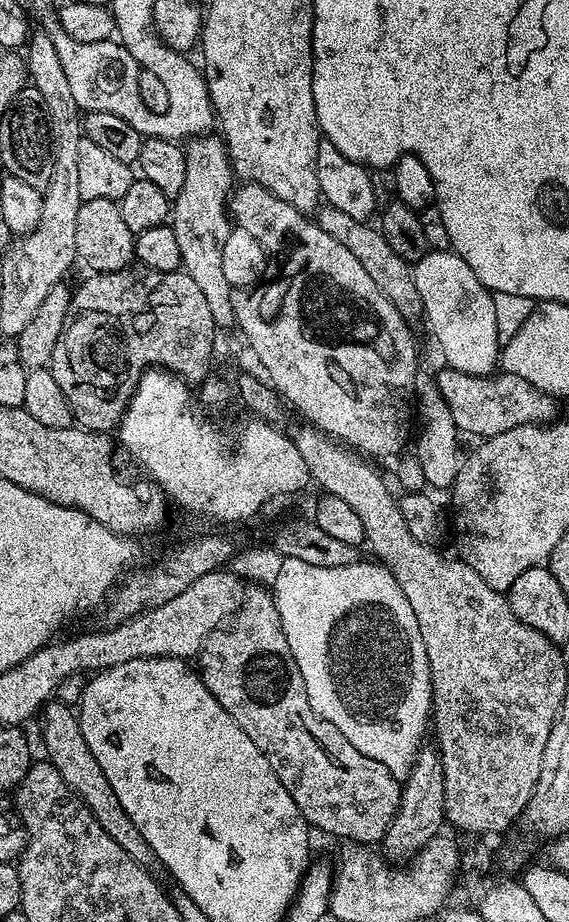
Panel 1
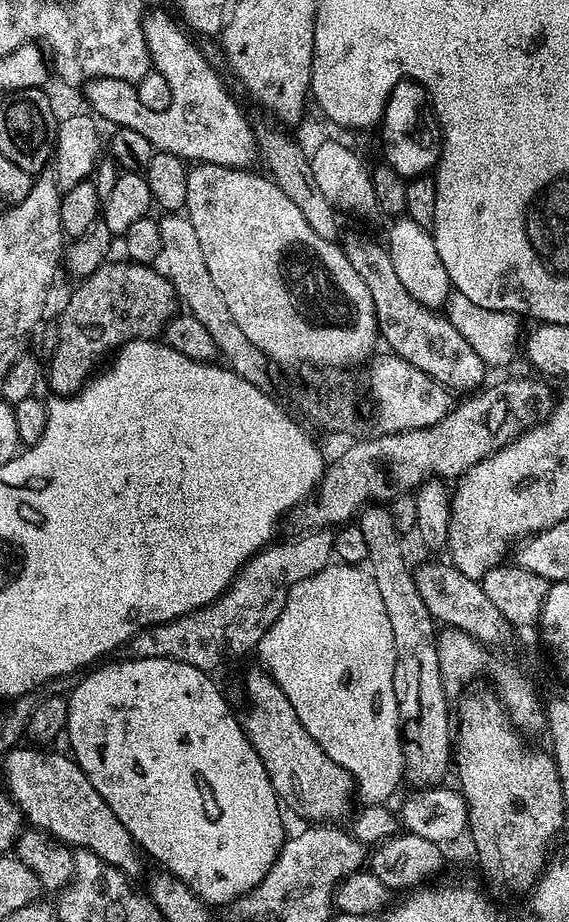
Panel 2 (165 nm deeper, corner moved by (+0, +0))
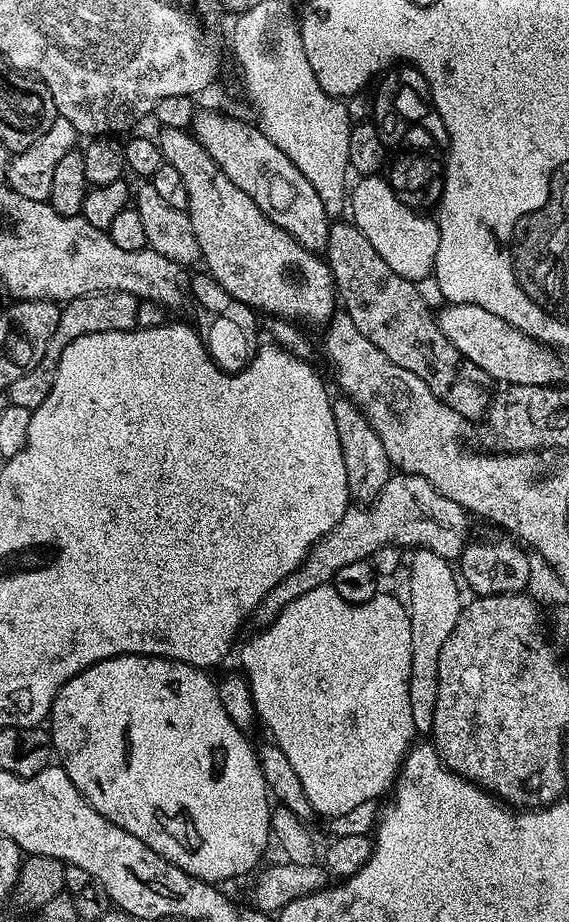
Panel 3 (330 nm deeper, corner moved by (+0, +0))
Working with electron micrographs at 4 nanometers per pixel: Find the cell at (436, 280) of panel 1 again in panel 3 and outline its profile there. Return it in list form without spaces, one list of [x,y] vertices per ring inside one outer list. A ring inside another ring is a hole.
[[[377,174],[359,177],[357,181],[348,196],[348,210],[356,228],[362,230],[374,250],[400,277],[417,283],[433,275],[440,241],[439,223],[433,217],[432,220],[428,217],[431,215],[420,213],[401,202],[385,177]]]

